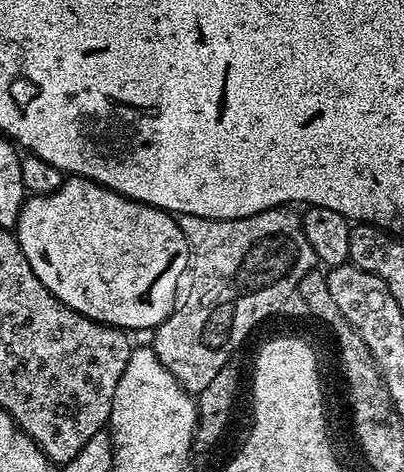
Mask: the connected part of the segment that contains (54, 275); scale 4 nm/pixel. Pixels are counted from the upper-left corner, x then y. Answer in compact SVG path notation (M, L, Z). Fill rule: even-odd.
M70 176L63 179L62 185L55 192L27 198L22 203L22 209L18 215L16 235L20 242L20 250L24 250L24 258L28 258L28 266L32 266L36 278L40 278L40 282L44 282L44 286L48 286L51 294L60 298L60 302L64 302L64 306L68 306L96 322L107 324L113 328L129 330L131 333L138 332L141 328L153 330L169 318L170 313L176 307L176 301L179 299L178 283L181 282L182 275L184 277L187 275L190 262L190 247L180 230L177 219L171 213L163 212L161 208L153 208L135 200L129 200L126 196L116 194L96 182L86 180L83 176Z

